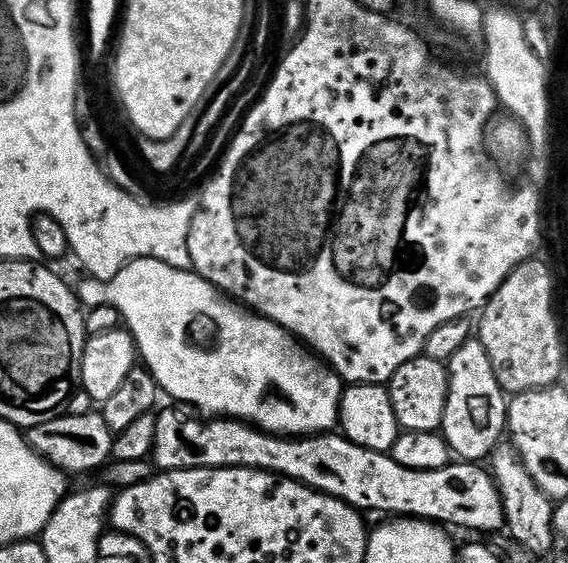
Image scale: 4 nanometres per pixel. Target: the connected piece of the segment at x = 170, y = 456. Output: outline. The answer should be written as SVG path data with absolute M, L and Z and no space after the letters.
M161 410L151 433L151 462L158 471L186 470L187 468L219 468L220 466L250 466L270 470L288 478L299 480L324 494L335 496L354 506L358 512L386 510L389 516L424 518L438 524L450 522L465 530L501 530L505 524L505 513L501 497L492 473L484 465L473 460L453 460L449 465L434 470L403 468L394 460L392 453L363 448L340 432L322 432L304 436L282 436L270 434L242 419L228 416L197 416L184 418L177 410Z

